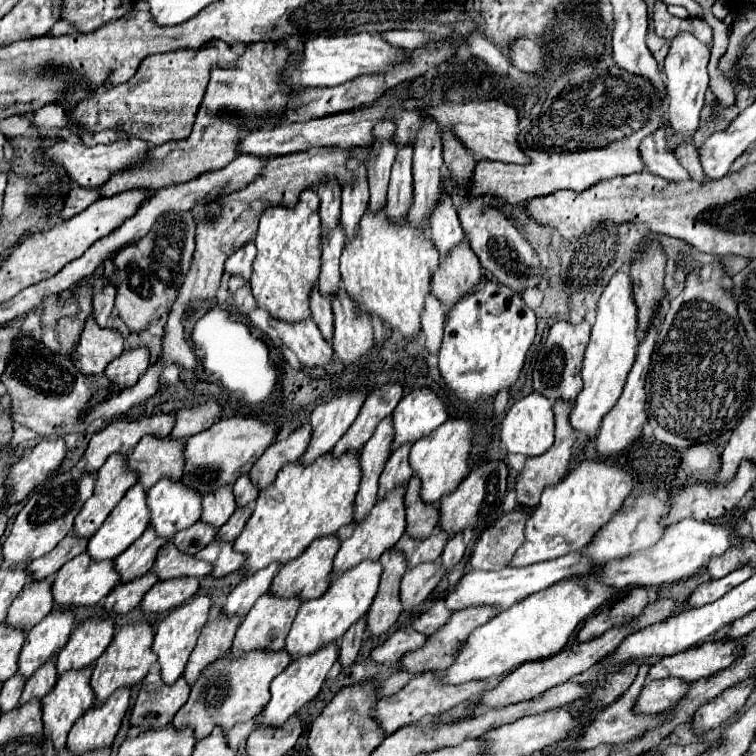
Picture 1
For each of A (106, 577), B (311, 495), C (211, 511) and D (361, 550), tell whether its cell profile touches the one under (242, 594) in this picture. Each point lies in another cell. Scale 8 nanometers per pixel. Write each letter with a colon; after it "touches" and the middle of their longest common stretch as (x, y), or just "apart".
A: apart
B: touches (262, 568)
C: apart
D: apart

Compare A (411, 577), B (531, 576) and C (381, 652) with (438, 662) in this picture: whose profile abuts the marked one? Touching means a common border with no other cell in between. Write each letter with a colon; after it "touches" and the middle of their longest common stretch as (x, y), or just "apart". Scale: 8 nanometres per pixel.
A: apart
B: touches (478, 605)
C: touches (412, 650)

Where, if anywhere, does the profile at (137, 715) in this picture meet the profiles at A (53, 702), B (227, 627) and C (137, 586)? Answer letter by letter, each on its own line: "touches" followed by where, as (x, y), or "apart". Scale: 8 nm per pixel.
A: apart
B: touches (186, 681)
C: apart

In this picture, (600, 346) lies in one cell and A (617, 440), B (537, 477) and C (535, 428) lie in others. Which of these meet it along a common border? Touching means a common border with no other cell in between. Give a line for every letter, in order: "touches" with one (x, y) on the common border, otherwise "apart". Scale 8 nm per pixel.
A: touches (622, 386)
B: touches (570, 420)
C: apart

